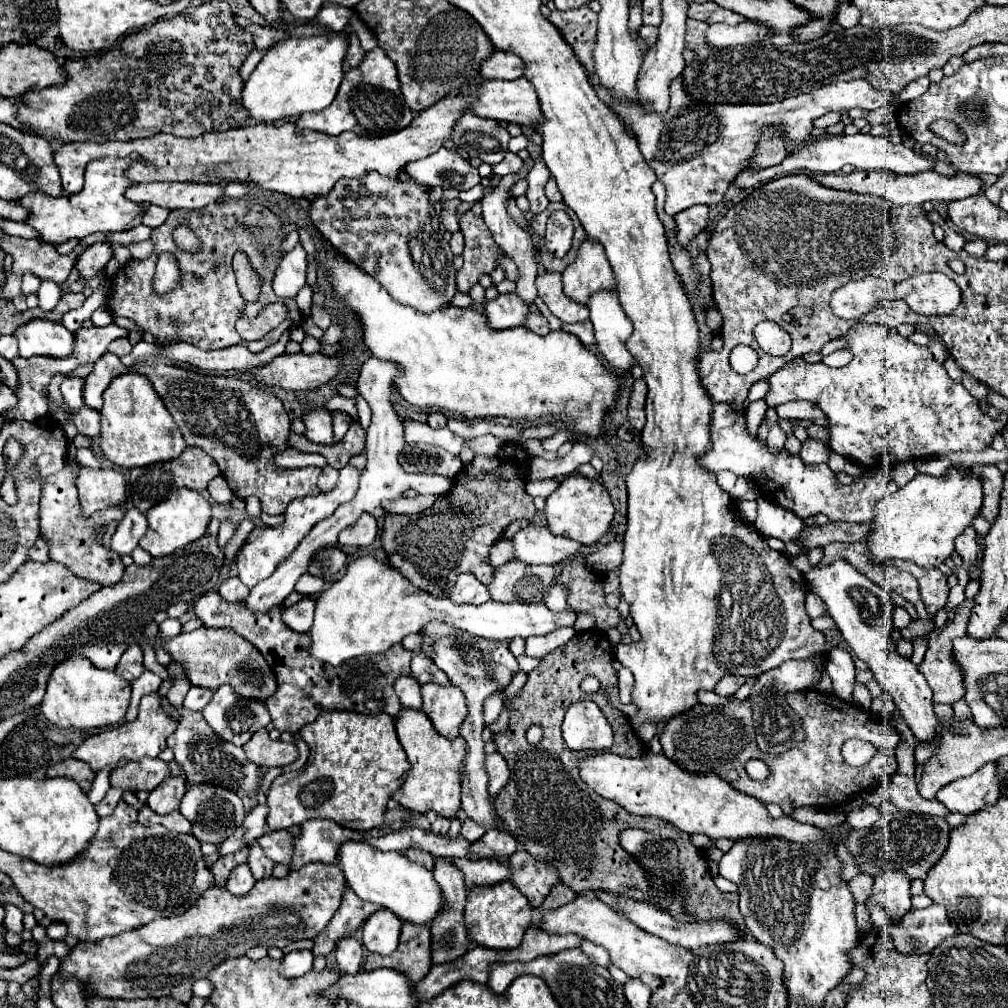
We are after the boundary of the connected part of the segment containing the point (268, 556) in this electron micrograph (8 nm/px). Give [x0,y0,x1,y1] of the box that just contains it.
[235,464,359,588]

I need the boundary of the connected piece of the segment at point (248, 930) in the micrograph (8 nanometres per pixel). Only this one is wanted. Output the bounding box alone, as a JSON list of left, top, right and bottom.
[61,864,345,998]

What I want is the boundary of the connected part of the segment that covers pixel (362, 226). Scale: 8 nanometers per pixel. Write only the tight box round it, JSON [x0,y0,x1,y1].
[311,172,455,312]

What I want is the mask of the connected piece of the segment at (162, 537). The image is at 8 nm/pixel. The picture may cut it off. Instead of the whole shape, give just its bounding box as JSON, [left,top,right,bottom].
[139,488,211,558]

